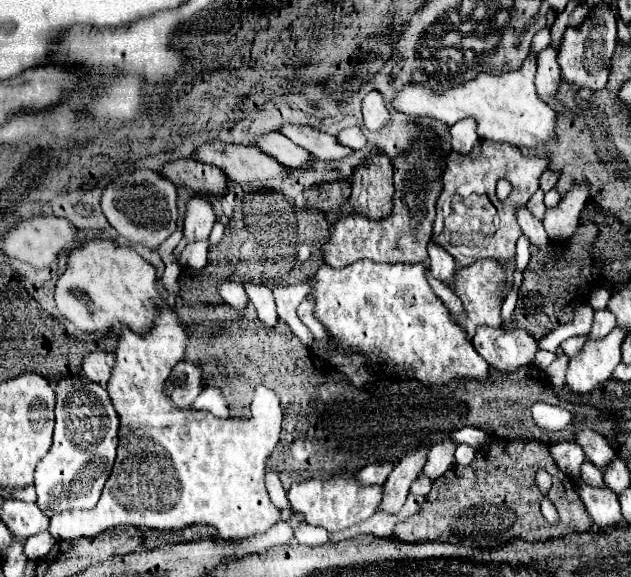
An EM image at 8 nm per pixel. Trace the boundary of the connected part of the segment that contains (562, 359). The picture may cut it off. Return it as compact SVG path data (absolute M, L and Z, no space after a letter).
M560 355L545 372L545 378L551 384L552 387L564 387L566 367L568 365L568 357L566 355Z

